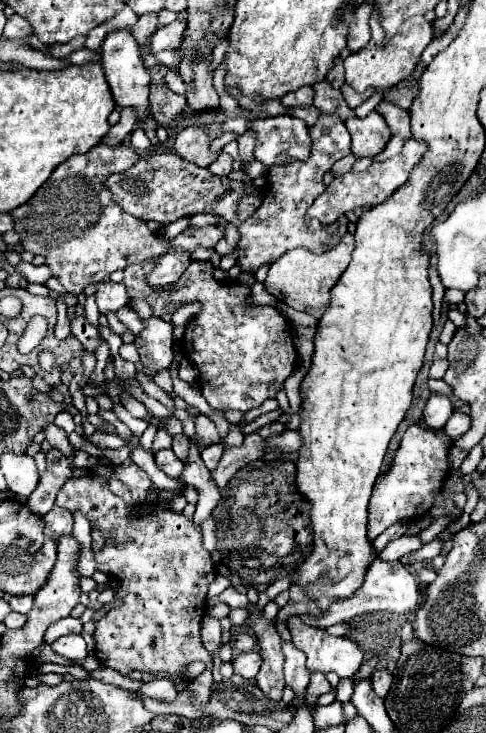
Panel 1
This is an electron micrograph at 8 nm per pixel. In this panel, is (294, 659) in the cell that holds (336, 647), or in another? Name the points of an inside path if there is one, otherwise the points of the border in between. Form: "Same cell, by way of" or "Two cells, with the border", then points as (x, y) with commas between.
Two cells, with the border (292, 642), (297, 648), (299, 648), (299, 650), (301, 650), (301, 652), (304, 652), (306, 654), (306, 665), (310, 671)

